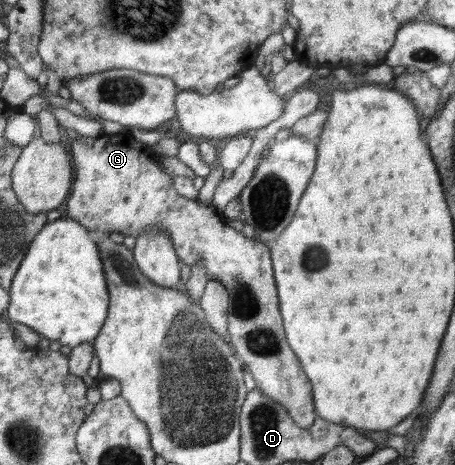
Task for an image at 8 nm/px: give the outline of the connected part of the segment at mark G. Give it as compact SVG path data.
M125 129L115 134L102 133L96 138L80 135L78 139L65 139L74 173L71 194L65 205L67 217L78 221L89 231L105 231L110 234L118 231L124 236L131 235L135 238L156 225L168 233L177 257L185 265L194 267L196 261L200 259L208 280L218 279L227 288L229 298L227 323L231 337L229 345L233 348L234 355L244 361L248 373L253 376L261 393L283 405L299 427L310 428L317 417L312 387L301 369L297 355L291 351L286 341L269 244L256 237L250 240L241 232L231 228L224 217L211 206L201 206L196 200L181 196L173 187L173 178L160 166L160 159L153 149L132 136L130 130Z

